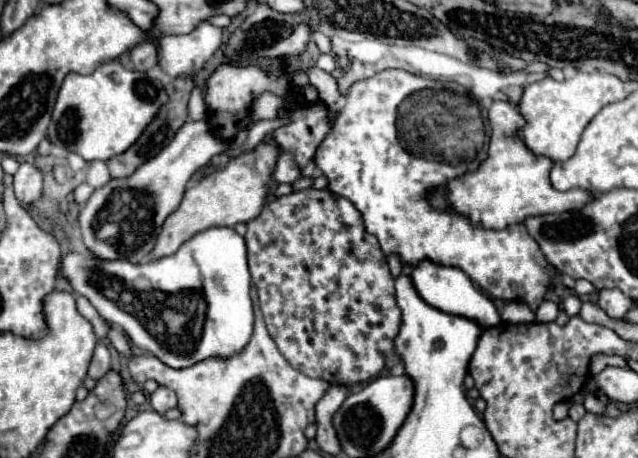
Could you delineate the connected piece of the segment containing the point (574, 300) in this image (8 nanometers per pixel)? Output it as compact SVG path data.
M571 293L571 295L569 295L569 297L565 297L565 301L563 301L563 309L565 309L565 313L567 313L569 317L579 315L579 309L581 309L581 299L579 299L575 293Z

